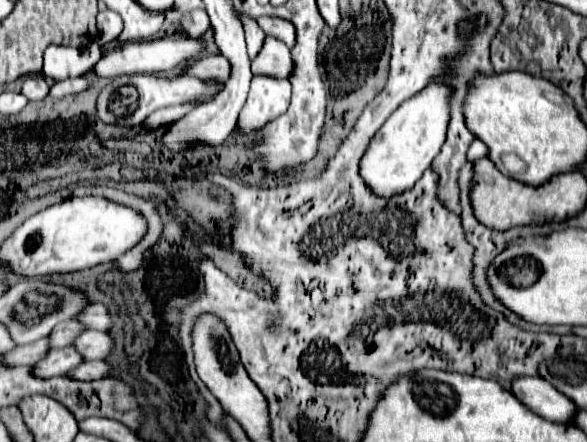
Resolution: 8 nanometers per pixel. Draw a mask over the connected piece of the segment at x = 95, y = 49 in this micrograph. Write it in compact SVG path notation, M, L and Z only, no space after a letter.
M91 42L89 48L73 48L73 46L49 46L45 50L43 74L53 80L77 78L91 70L91 66L101 58L99 44Z

